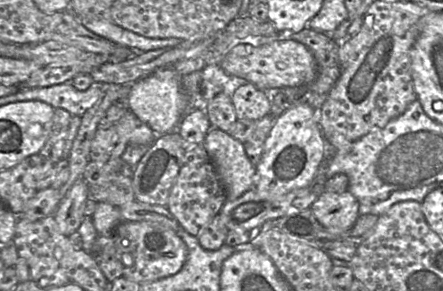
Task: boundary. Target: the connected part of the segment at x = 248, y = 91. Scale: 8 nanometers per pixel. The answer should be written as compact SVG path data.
M252 83L239 86L231 95L238 120L257 121L270 114L270 99L264 90Z

